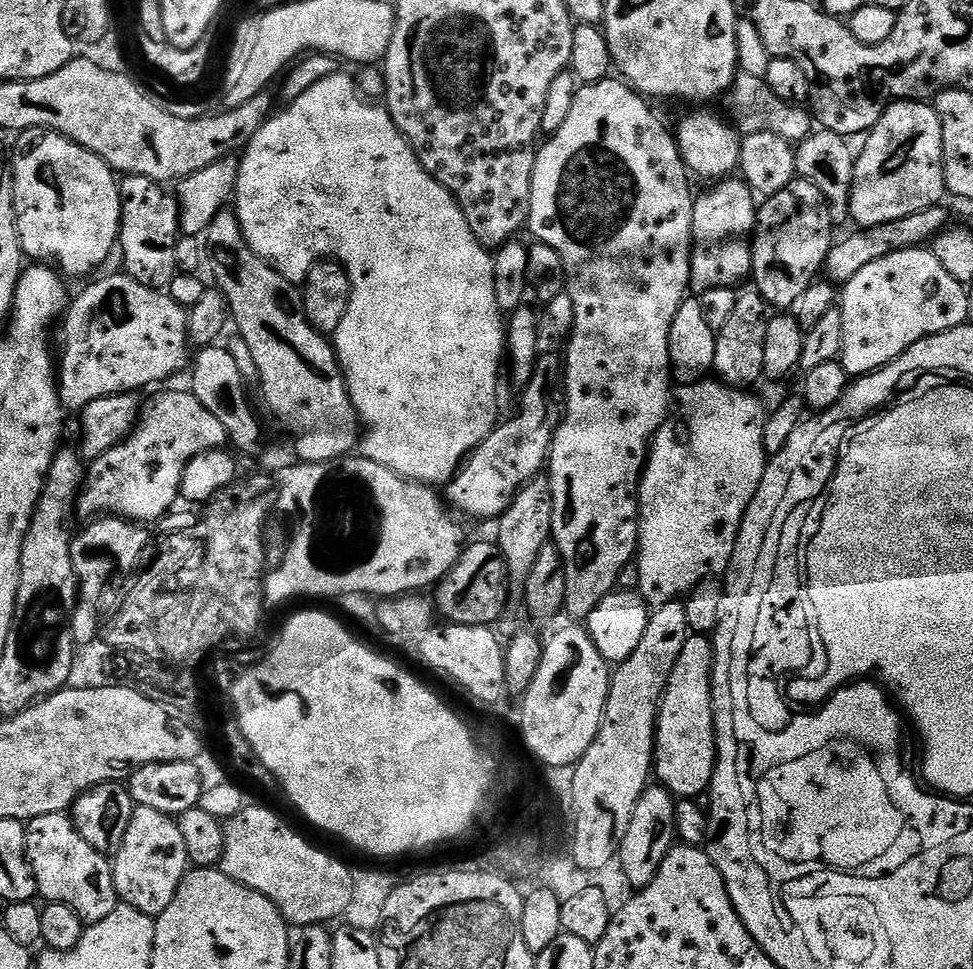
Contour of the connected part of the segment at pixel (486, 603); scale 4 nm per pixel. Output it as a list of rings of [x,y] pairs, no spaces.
[[[493,542],[469,543],[460,554],[458,563],[435,587],[434,604],[445,621],[458,625],[489,627],[501,616],[506,606],[507,572],[500,548]]]

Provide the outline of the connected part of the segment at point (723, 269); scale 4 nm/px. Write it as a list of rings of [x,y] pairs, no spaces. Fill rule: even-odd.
[[[725,178],[713,183],[709,192],[695,197],[692,209],[692,284],[700,288],[732,288],[747,281],[752,274],[750,237],[756,231],[758,200],[751,188],[740,178]]]

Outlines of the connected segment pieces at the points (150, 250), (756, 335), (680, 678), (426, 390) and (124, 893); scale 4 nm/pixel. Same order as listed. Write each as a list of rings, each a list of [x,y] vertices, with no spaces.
[[[124,176],[119,181],[120,205],[122,206],[122,218],[120,219],[120,239],[118,241],[118,256],[124,259],[123,271],[130,278],[142,282],[142,286],[167,289],[172,279],[178,274],[174,262],[174,246],[180,239],[180,214],[179,205],[171,191],[168,192],[163,183],[151,180],[145,176]]]
[[[749,290],[737,298],[732,313],[725,318],[724,325],[719,325],[714,350],[713,369],[723,383],[744,390],[752,386],[748,384],[764,376],[762,358],[766,355],[766,326],[769,315],[770,306],[761,298],[759,292]]]
[[[704,634],[689,635],[670,676],[668,689],[660,699],[660,713],[656,716],[654,776],[676,798],[700,798],[703,792],[705,795],[711,789],[712,778],[716,775],[716,711],[712,708],[713,663],[713,641]]]
[[[337,74],[322,78],[322,82],[314,82],[306,94],[284,106],[281,112],[279,109],[269,116],[258,134],[250,138],[238,156],[240,169],[234,193],[234,211],[250,250],[254,250],[258,258],[278,270],[278,274],[282,274],[282,278],[291,284],[303,285],[312,267],[321,260],[331,258],[344,267],[352,283],[350,306],[346,306],[346,314],[342,314],[342,322],[334,333],[334,347],[340,369],[344,371],[344,385],[348,387],[352,406],[360,417],[362,454],[394,470],[406,480],[429,486],[444,486],[456,475],[465,457],[492,433],[498,423],[496,383],[500,380],[500,364],[502,368],[506,356],[506,320],[494,296],[493,253],[482,247],[478,238],[474,238],[470,222],[466,222],[466,214],[462,214],[451,190],[426,174],[422,162],[418,162],[416,152],[394,126],[387,107],[363,104],[356,97],[355,82],[344,75]]]
[[[133,807],[130,826],[126,826],[126,838],[122,838],[122,846],[112,860],[117,897],[134,906],[134,910],[142,910],[142,914],[158,917],[170,902],[174,902],[174,894],[188,871],[186,841],[177,821],[158,810]]]

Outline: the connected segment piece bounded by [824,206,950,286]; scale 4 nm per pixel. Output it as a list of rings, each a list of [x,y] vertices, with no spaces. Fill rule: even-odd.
[[[944,206],[927,208],[918,214],[909,214],[906,218],[897,218],[894,222],[882,222],[882,226],[870,226],[863,230],[856,230],[853,236],[845,240],[837,239],[832,245],[828,261],[824,264],[824,272],[837,286],[848,283],[858,270],[870,266],[870,262],[878,262],[878,258],[886,258],[890,254],[898,254],[902,250],[919,248],[935,240],[936,235],[949,227],[948,212]]]

